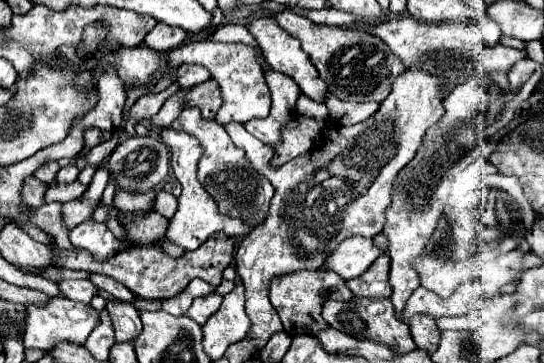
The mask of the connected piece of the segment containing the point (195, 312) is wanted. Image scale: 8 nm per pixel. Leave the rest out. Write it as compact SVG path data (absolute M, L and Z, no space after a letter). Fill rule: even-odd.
M210 293L210 295L206 295L206 297L198 297L198 299L192 303L192 307L186 311L186 315L188 315L190 319L194 319L198 325L204 325L204 323L208 321L208 317L218 311L220 303L222 303L222 297L220 297L218 293Z

